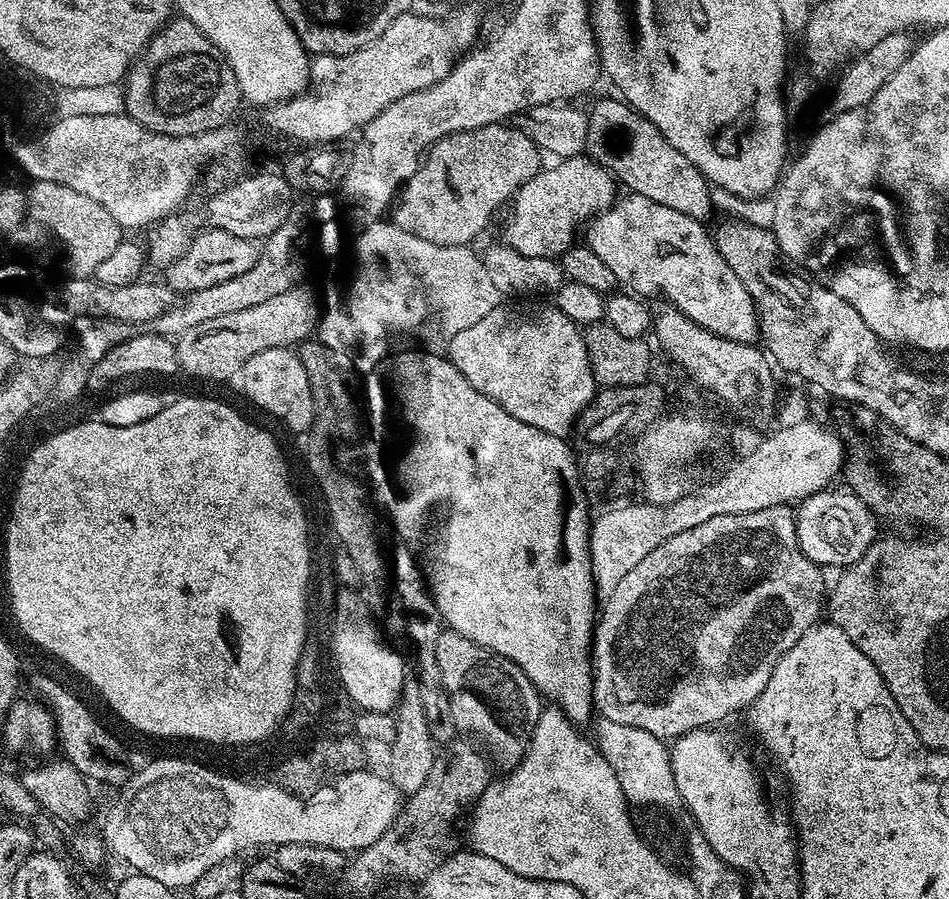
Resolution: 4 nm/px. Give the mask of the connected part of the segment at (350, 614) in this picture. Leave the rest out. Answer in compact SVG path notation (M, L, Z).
M340 588L337 593L336 621L332 624L330 653L339 657L344 682L360 704L368 708L387 708L396 698L400 684L406 679L404 660L380 637L365 597L351 588Z

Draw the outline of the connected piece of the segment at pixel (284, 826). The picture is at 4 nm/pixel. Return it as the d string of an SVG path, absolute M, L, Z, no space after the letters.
M354 775L340 780L332 788L325 788L317 792L311 800L302 802L293 800L279 789L249 787L242 783L235 783L234 776L231 780L224 780L224 788L228 788L228 800L232 800L232 832L240 832L240 840L260 840L264 846L277 846L286 843L302 843L311 846L332 848L337 854L355 854L361 848L370 846L386 834L386 830L395 822L396 816L401 812L401 792L392 785L387 775L380 780L365 775Z

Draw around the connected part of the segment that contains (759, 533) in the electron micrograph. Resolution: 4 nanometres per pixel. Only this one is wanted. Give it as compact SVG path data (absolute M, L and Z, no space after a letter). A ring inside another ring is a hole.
M783 504L762 510L752 508L747 512L728 512L725 516L712 514L700 526L674 534L646 554L646 558L642 558L634 570L629 570L622 582L618 582L618 586L607 593L605 600L608 601L605 604L603 601L603 611L599 613L592 638L592 696L595 707L600 709L608 704L606 716L609 720L649 731L665 742L695 728L716 726L719 720L747 709L766 690L781 654L790 650L790 646L794 646L794 642L798 642L798 638L802 638L802 634L806 634L806 630L810 630L821 619L826 604L826 589L820 570L819 564L811 561L800 549L793 509Z

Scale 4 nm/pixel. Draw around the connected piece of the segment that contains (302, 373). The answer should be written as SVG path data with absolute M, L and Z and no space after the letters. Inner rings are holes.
M292 348L262 350L246 362L242 373L244 392L264 412L269 412L276 420L281 420L292 432L307 433L314 418L314 400L310 394L310 378L302 366L299 355Z

